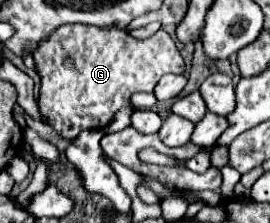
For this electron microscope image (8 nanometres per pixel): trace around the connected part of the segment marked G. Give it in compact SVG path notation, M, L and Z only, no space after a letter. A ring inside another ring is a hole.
M65 25L59 27L33 53L37 71L41 75L39 113L43 121L55 129L63 139L75 139L85 129L105 129L121 107L129 107L129 97L135 91L151 93L159 79L167 73L183 73L185 63L167 31L159 29L145 41L135 41L121 29L99 29L93 25Z

